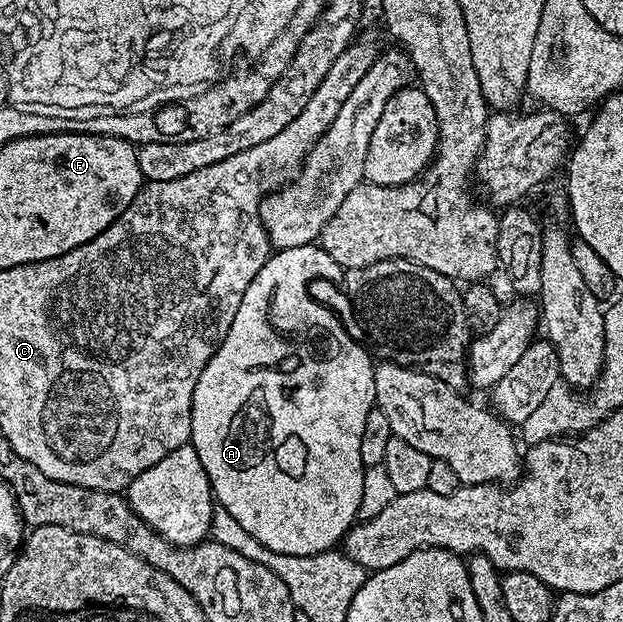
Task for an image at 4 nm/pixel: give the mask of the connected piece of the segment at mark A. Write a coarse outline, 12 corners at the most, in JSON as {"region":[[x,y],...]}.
{"region":[[276,250],[194,384],[190,444],[258,544],[357,521],[374,359]]}

